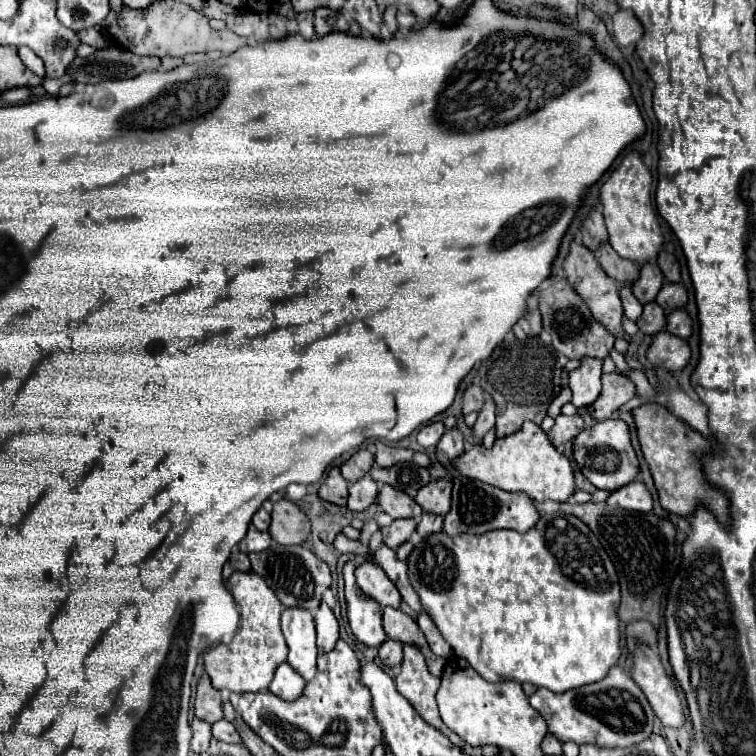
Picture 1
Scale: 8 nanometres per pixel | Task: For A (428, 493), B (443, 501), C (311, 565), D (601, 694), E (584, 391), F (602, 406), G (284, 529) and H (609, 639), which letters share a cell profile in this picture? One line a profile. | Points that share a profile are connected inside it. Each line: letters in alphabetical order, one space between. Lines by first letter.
A B
C
D
E
F
G
H

